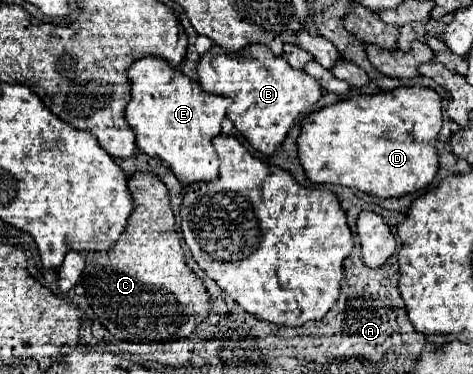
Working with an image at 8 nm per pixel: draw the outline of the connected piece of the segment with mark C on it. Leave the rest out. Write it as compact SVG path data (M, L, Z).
M134 173L128 179L128 189L134 199L134 211L128 217L126 231L108 251L88 251L84 255L86 269L80 283L86 289L86 299L96 311L100 323L120 341L132 343L170 343L188 339L210 311L210 295L204 283L186 267L184 251L174 229L174 213L166 185L152 173Z

